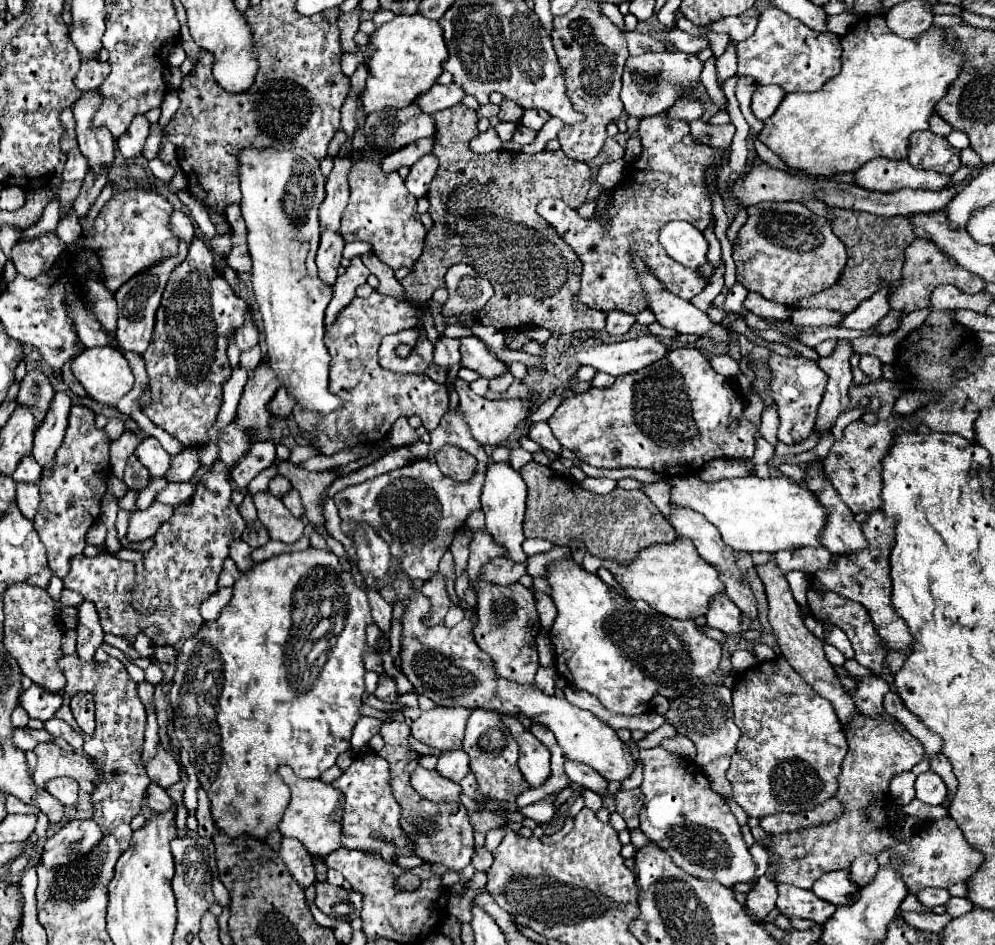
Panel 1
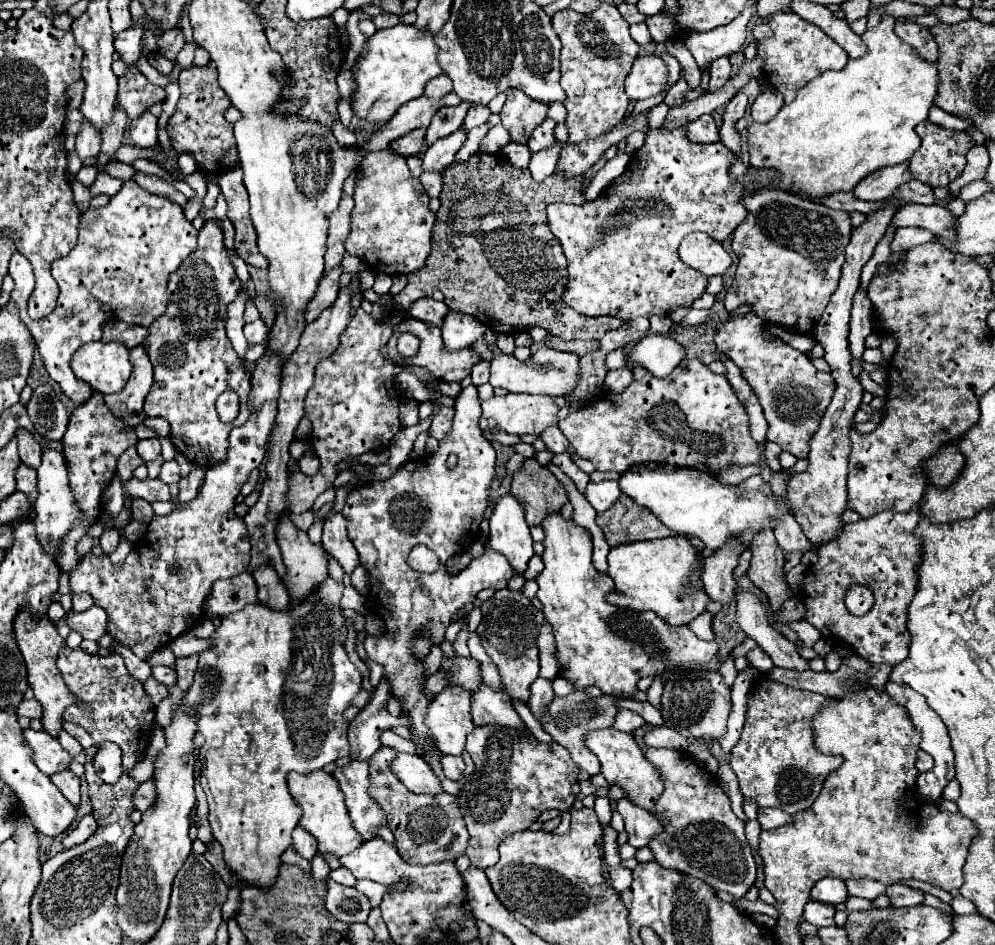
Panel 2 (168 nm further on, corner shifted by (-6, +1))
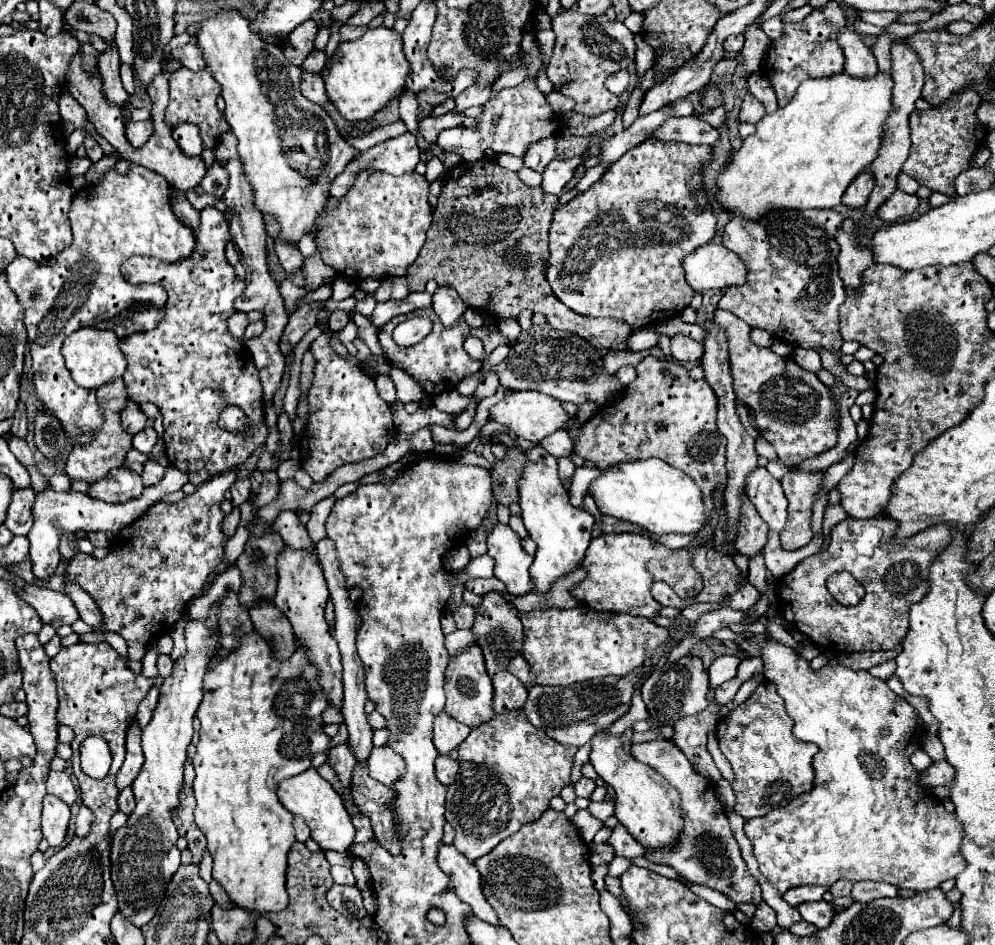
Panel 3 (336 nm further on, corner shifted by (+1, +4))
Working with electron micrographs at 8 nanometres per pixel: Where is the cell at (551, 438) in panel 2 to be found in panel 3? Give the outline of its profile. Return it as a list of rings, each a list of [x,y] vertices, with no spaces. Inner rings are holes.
[[[557,430],[553,434],[549,434],[541,446],[555,458],[563,458],[563,456],[571,456],[573,454],[573,442],[567,434],[567,430]]]

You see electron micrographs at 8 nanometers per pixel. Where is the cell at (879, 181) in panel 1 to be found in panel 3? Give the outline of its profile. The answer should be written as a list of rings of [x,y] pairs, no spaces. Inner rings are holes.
[[[865,170],[865,172],[861,172],[861,174],[849,184],[849,188],[845,190],[845,194],[843,194],[843,204],[845,204],[847,208],[853,208],[853,210],[863,208],[865,202],[869,200],[871,190],[873,190],[873,176],[871,176],[869,170]]]

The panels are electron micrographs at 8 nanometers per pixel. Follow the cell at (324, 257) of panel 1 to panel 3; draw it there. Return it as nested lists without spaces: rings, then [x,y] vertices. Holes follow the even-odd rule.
[[[307,302],[289,316],[289,324],[285,326],[279,342],[283,354],[291,354],[295,344],[315,326],[319,310],[321,310],[321,302]]]

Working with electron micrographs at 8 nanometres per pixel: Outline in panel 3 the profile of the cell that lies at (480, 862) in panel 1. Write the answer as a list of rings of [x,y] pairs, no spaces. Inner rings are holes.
[[[511,710],[473,728],[457,752],[461,766],[455,782],[447,788],[445,820],[455,828],[455,848],[473,862],[521,826],[535,822],[549,808],[549,800],[571,784],[577,748],[561,746],[545,730],[537,730],[523,710]]]

